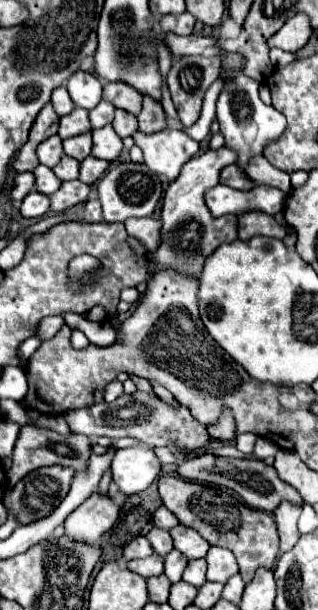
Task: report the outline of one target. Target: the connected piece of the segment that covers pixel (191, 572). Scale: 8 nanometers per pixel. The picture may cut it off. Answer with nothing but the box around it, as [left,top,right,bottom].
[182,558,206,588]

